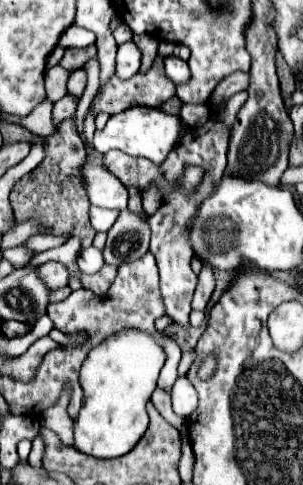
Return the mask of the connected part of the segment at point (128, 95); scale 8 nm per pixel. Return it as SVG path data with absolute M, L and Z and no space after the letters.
M157 54L151 68L143 74L131 76L129 80L121 80L115 74L103 84L91 104L93 112L109 112L117 114L129 106L161 106L169 98L175 96L173 82L163 72L163 56Z

